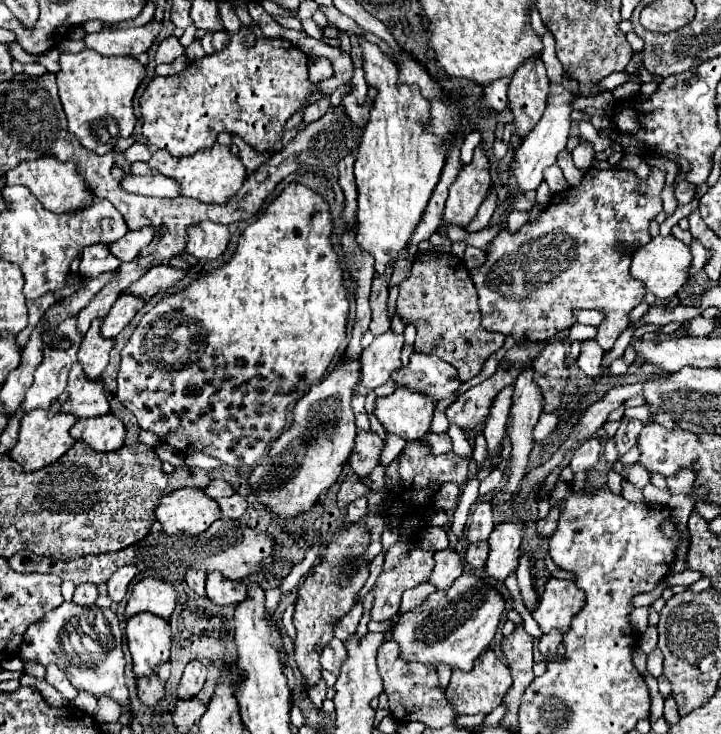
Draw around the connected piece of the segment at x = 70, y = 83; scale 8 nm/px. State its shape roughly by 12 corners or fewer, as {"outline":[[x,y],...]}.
{"outline":[[91,49],[61,55],[69,131],[105,155],[137,123],[145,67]]}

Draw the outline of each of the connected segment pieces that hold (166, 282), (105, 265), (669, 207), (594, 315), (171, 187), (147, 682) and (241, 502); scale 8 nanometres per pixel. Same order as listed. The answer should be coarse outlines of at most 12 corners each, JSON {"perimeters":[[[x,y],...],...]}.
{"perimeters":[[[157,265],[125,293],[147,301],[175,285],[185,271]],[[97,243],[83,249],[79,275],[97,277],[121,261]],[[673,187],[663,189],[663,211],[671,217],[677,209]],[[575,311],[575,321],[597,327],[603,321],[599,311]],[[127,175],[127,193],[177,197],[179,187],[163,175]],[[159,677],[137,683],[137,695],[145,707],[155,707],[165,695]],[[239,493],[221,497],[219,509],[225,519],[239,519],[247,501]]]}

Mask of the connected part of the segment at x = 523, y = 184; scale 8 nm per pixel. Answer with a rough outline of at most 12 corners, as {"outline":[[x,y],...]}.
{"outline":[[551,83],[547,109],[521,147],[511,173],[517,189],[497,205],[501,225],[515,199],[539,187],[565,149],[573,93]]}

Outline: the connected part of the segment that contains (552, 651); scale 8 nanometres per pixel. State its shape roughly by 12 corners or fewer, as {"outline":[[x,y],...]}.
{"outline":[[561,633],[541,637],[537,649],[541,655],[557,655],[563,641]]}

